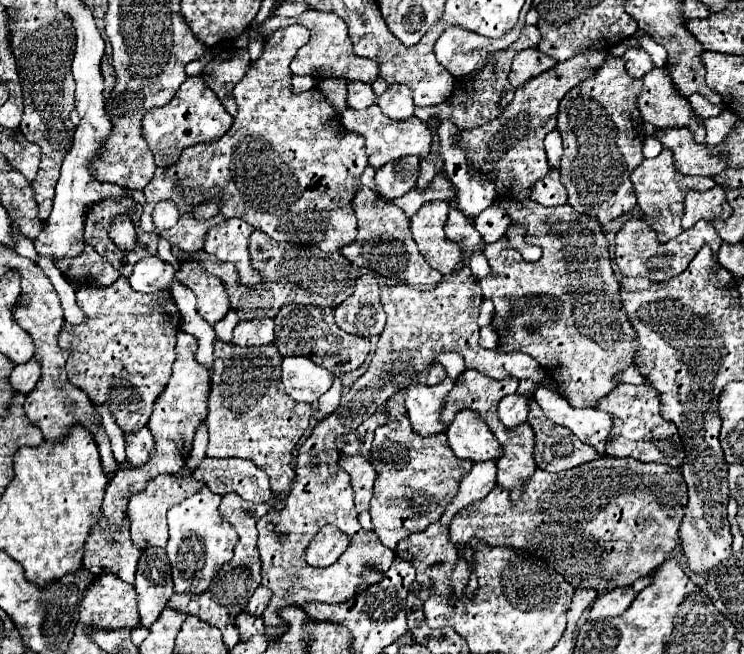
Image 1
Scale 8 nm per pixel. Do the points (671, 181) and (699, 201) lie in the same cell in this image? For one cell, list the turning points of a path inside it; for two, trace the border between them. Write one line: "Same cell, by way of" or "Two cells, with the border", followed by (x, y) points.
Two cells, with the border (684, 231), (681, 226), (681, 220), (683, 219), (684, 201), (687, 192), (693, 190), (704, 192), (714, 188), (716, 185)

